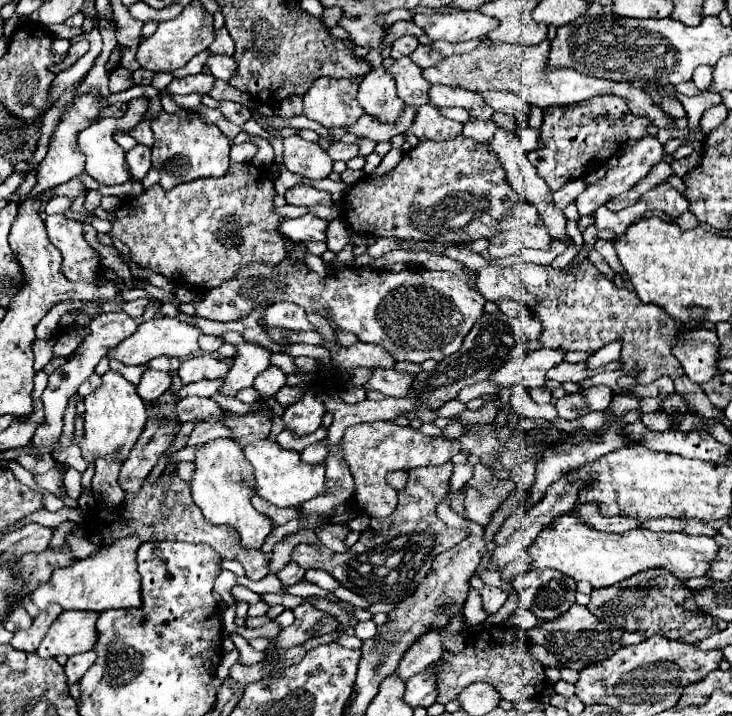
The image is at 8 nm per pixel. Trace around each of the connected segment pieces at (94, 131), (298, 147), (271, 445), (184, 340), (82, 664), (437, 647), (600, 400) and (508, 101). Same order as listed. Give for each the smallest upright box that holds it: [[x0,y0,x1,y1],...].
[[77,96,149,186],[283,134,333,180],[243,440,325,506],[107,318,203,366],[65,652,95,686],[395,632,443,680],[579,386,611,410],[481,92,529,116]]

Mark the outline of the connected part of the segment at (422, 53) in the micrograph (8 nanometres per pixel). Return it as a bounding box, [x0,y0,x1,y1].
[409,46,443,68]

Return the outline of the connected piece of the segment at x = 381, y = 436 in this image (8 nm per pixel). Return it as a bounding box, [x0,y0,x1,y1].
[339,422,459,518]

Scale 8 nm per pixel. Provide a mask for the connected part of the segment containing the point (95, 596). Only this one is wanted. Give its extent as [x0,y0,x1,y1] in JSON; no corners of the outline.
[29,536,141,612]

